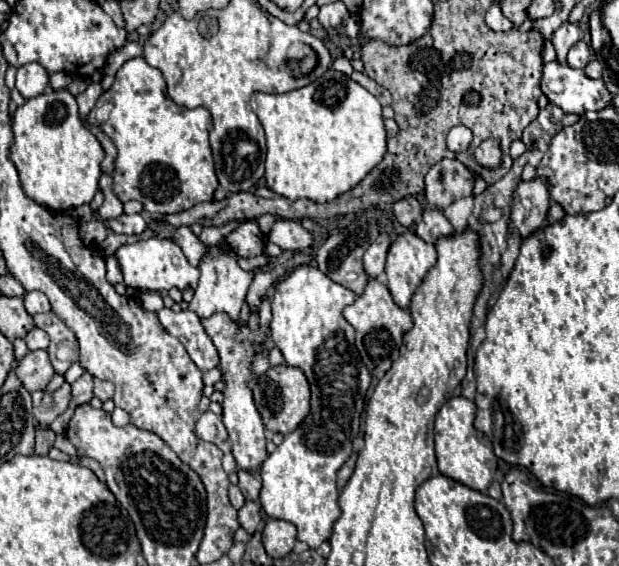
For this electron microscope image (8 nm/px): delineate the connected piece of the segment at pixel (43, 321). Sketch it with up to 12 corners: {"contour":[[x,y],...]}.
{"contour":[[32,317],[50,335],[48,355],[56,373],[78,361],[78,341],[60,317]]}

